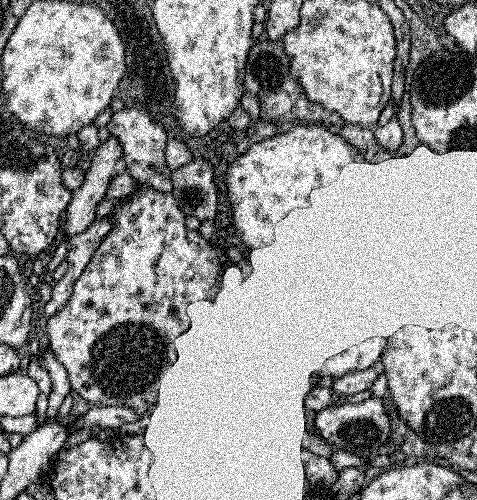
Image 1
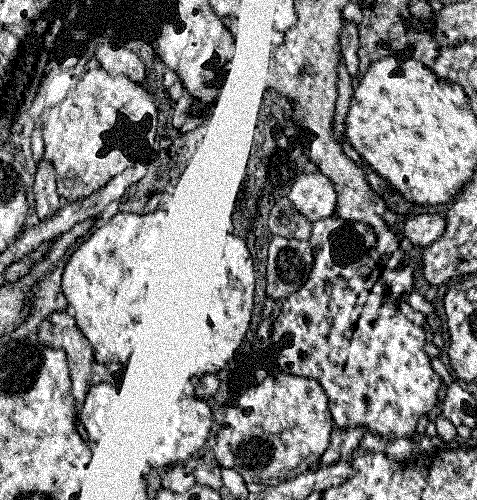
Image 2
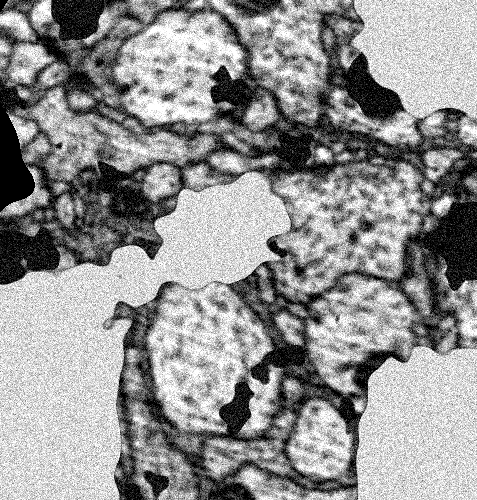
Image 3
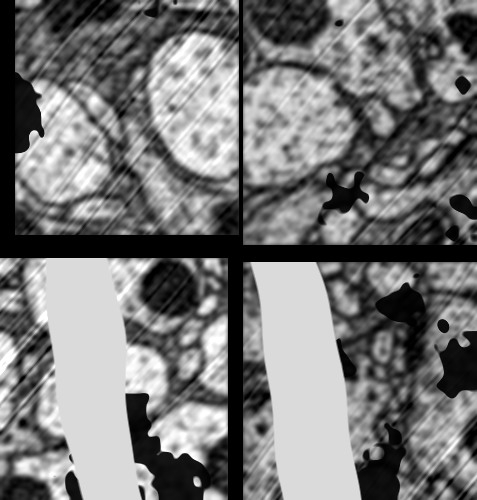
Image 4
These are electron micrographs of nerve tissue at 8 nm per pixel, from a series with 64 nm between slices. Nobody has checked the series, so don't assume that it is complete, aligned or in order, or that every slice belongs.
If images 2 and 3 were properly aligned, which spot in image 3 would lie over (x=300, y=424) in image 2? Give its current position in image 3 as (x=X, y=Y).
(x=379, y=322)

